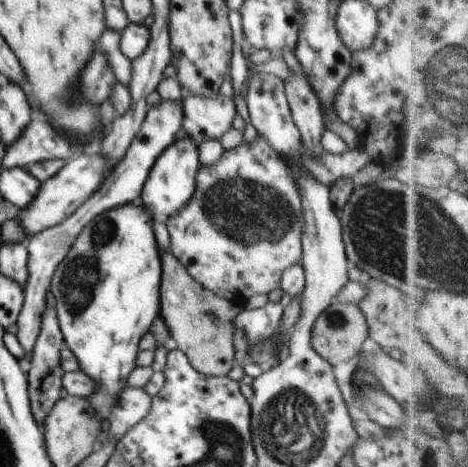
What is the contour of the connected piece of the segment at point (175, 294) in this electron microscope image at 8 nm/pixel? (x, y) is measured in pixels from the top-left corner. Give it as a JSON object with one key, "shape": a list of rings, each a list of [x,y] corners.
{"shape":[[[160,251],[162,258],[162,282],[160,315],[174,338],[177,348],[190,361],[192,368],[202,374],[226,376],[235,365],[233,344],[234,319],[243,306],[228,301],[194,280],[182,263],[172,253]]]}

